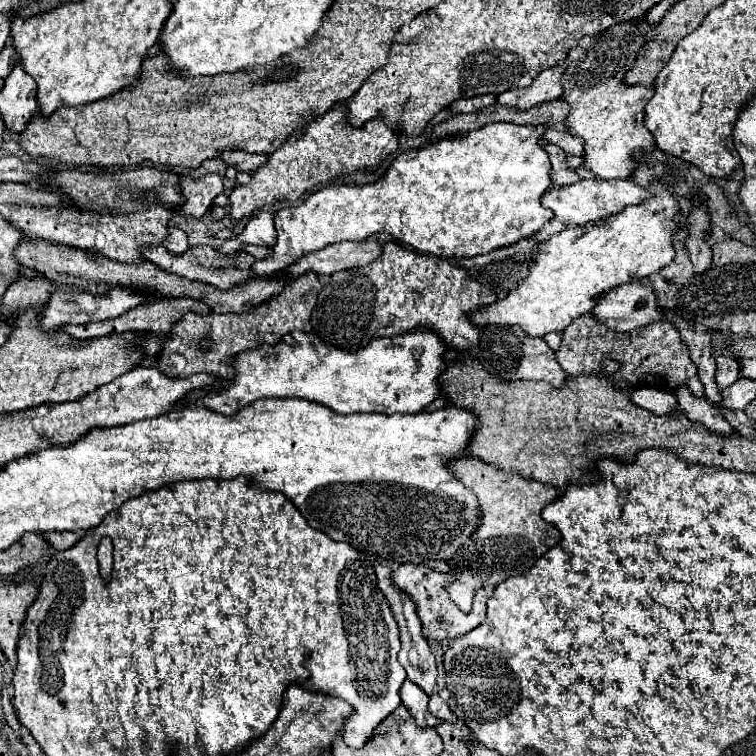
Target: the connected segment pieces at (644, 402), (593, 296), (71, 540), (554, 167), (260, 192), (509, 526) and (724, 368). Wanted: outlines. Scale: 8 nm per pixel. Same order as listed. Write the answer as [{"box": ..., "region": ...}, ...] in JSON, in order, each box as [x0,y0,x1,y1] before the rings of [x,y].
[{"box":[631,387,679,415],"region":[[[639,387],[631,393],[631,401],[647,411],[653,411],[655,415],[669,415],[673,413],[679,405],[677,405],[677,397],[675,393],[669,391],[661,391],[655,387]]]},{"box":[471,179,683,337],"region":[[[653,179],[647,191],[651,193],[649,199],[645,199],[639,205],[629,205],[621,213],[615,213],[605,221],[591,221],[583,229],[565,227],[561,233],[553,235],[549,241],[541,245],[529,277],[521,281],[521,285],[515,291],[509,291],[503,301],[497,301],[481,309],[479,313],[473,313],[471,321],[477,321],[477,325],[519,325],[525,333],[533,337],[543,337],[551,331],[563,331],[575,317],[589,313],[595,307],[597,299],[613,287],[625,285],[629,283],[629,279],[649,277],[651,273],[657,273],[659,269],[671,265],[677,255],[673,239],[679,231],[679,225],[675,217],[677,213],[681,213],[683,197],[677,197],[677,193],[671,191],[671,181],[667,179]]]},{"box":[43,533,81,549],"region":[[[45,533],[43,537],[49,539],[55,549],[71,549],[81,539],[81,533]]]},{"box":[543,143,579,187],"region":[[[543,143],[543,149],[551,159],[551,187],[563,187],[579,181],[579,177],[565,165],[565,153],[557,145]]]},{"box":[229,103,399,221],"region":[[[335,103],[327,113],[315,117],[305,127],[297,129],[297,133],[291,133],[289,139],[269,155],[267,163],[261,165],[261,169],[253,171],[253,177],[247,185],[237,185],[233,189],[233,193],[229,195],[231,217],[239,221],[243,217],[249,217],[263,205],[299,199],[311,187],[335,179],[339,175],[377,167],[397,147],[399,131],[385,125],[383,117],[375,117],[363,127],[353,127],[349,123],[347,103]]]},{"box":[447,457,559,609],"region":[[[473,457],[449,461],[447,469],[479,501],[479,525],[471,537],[471,543],[463,545],[461,551],[447,561],[451,567],[451,583],[447,585],[447,593],[459,609],[471,609],[473,593],[477,593],[477,589],[493,589],[509,577],[525,573],[543,553],[559,543],[559,531],[541,519],[543,507],[549,505],[559,491],[537,481],[527,481],[515,473],[503,473]]]},{"box":[715,355,739,391],"region":[[[719,355],[717,357],[717,373],[715,373],[715,383],[723,391],[727,389],[735,379],[739,379],[739,361],[729,355]]]}]

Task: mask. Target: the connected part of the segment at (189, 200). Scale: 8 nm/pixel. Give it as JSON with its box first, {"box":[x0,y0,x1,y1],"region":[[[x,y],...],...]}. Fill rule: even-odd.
{"box":[177,173,223,219],"region":[[[209,173],[201,179],[193,179],[193,177],[185,175],[181,179],[179,187],[185,197],[185,203],[181,207],[177,207],[177,211],[199,219],[211,207],[213,199],[223,191],[223,179],[217,173]]]}

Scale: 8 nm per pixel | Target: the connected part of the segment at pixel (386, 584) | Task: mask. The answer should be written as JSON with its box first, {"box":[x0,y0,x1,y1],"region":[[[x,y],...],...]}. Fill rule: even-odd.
{"box":[373,561,437,695],"region":[[[375,561],[373,563],[373,569],[375,569],[375,575],[377,575],[377,581],[379,581],[379,587],[381,591],[387,595],[389,603],[391,603],[391,609],[393,609],[393,615],[395,615],[395,621],[399,625],[399,637],[401,637],[401,651],[399,651],[399,663],[405,667],[407,671],[407,677],[417,683],[419,687],[423,687],[423,691],[427,695],[431,695],[435,691],[435,679],[437,679],[437,667],[435,667],[435,657],[427,645],[427,639],[423,637],[421,633],[421,621],[417,619],[415,615],[415,605],[411,599],[403,597],[403,593],[391,583],[389,575],[391,575],[391,569],[381,563],[381,561]]]}

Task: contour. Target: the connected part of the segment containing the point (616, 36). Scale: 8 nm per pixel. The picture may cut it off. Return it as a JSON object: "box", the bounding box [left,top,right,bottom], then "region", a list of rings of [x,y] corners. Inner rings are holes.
{"box":[561,19,657,179],"region":[[[641,19],[639,23],[621,23],[605,29],[603,33],[595,37],[583,37],[577,47],[573,47],[567,53],[565,59],[565,73],[561,75],[563,85],[563,101],[569,105],[567,115],[567,133],[581,137],[585,141],[585,155],[583,155],[583,167],[589,169],[599,179],[629,179],[637,167],[637,153],[651,153],[655,149],[655,139],[645,129],[645,105],[653,97],[653,87],[645,85],[625,85],[623,77],[631,69],[639,47],[645,41],[651,41],[657,35],[653,27]]]}

